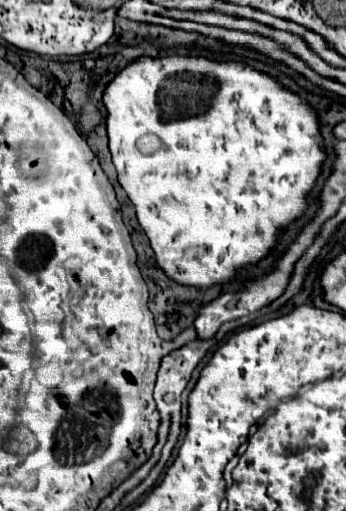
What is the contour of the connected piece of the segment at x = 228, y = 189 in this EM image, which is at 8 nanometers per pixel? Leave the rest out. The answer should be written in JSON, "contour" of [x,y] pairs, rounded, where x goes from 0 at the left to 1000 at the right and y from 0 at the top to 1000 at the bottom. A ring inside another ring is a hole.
{"contour":[[[486,106],[468,114],[405,110],[399,117],[376,121],[358,137],[347,137],[329,149],[329,157],[301,172],[295,200],[306,211],[312,286],[318,286],[324,317],[341,337],[341,356],[393,407],[393,423],[405,427],[399,434],[405,434],[410,450],[422,454],[422,462],[434,466],[454,519],[491,548],[503,548],[526,560],[566,564],[566,568],[613,564],[624,556],[659,556],[659,552],[682,548],[682,540],[711,521],[740,521],[751,509],[763,509],[803,481],[821,446],[850,438],[861,427],[873,427],[884,419],[884,411],[896,407],[890,384],[925,348],[931,321],[942,313],[942,297],[936,297],[936,290],[925,290],[931,278],[919,278],[919,250],[931,250],[931,243],[925,243],[919,227],[908,227],[908,211],[896,211],[896,204],[884,204],[884,192],[832,176],[792,149],[734,137],[699,121],[636,121],[636,117],[618,117],[601,110],[538,110],[538,106]],[[399,258],[457,262],[468,274],[468,290],[434,305],[410,305],[393,294]]]}

